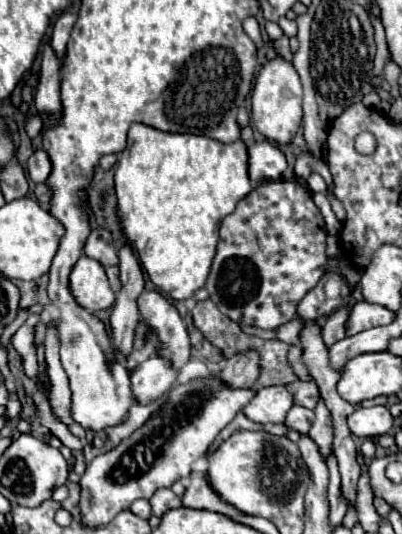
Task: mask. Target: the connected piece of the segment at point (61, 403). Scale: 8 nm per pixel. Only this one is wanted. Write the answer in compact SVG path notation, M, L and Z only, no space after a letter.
M49 327L47 337L45 337L45 361L47 361L47 377L49 377L47 399L51 405L51 411L57 421L65 423L69 431L83 441L85 429L71 417L71 389L69 389L67 375L59 361L59 337L57 337L55 327Z

